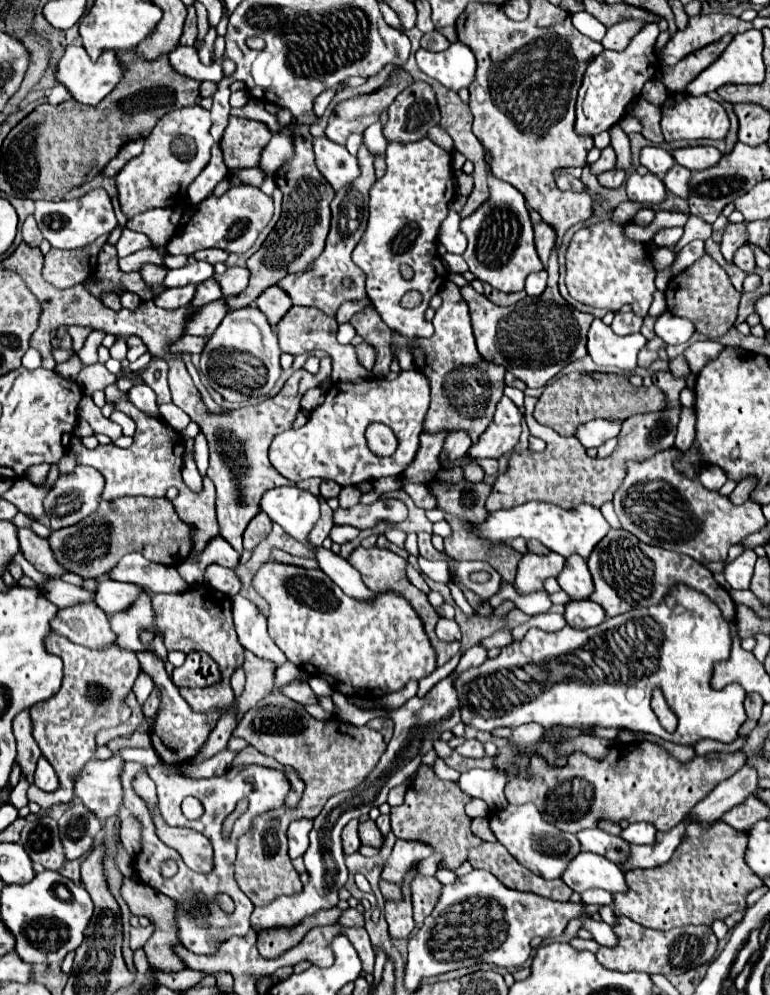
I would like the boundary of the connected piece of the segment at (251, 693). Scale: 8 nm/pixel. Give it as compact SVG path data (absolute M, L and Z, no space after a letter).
M245 649L243 671L245 671L245 675L247 675L245 691L243 691L241 697L235 699L235 703L233 703L233 707L235 707L241 715L247 713L251 707L255 707L267 693L271 693L275 665L273 665L273 663L267 663L267 661L259 659L259 657L255 657L251 651Z

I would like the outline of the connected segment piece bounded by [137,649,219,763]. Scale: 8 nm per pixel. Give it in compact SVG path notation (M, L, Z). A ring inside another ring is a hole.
M143 649L143 651L137 651L137 659L141 663L141 669L153 677L155 685L161 689L163 697L161 697L161 713L159 713L159 719L155 721L155 727L151 731L151 741L153 741L153 747L157 751L157 755L165 761L165 763L183 763L191 757L197 755L199 747L203 745L203 741L207 739L207 735L211 733L211 729L215 727L219 715L197 715L195 711L191 711L191 707L183 701L183 697L179 695L177 687L173 685L173 681L169 679L167 671L165 671L165 661L159 659L155 655L155 651L151 649Z

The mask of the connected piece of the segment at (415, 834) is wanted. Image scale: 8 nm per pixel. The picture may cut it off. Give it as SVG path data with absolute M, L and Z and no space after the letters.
M421 763L413 783L405 793L405 801L399 807L391 809L391 831L395 833L397 839L421 841L429 845L435 853L443 855L439 869L455 871L467 859L469 849L485 843L471 831L473 819L465 813L465 805L469 801L471 797L465 791L461 791L461 787L455 781L439 779L433 771L433 765Z

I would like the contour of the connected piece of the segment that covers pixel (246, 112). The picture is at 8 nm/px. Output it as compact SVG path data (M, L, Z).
M249 97L249 101L245 103L245 107L231 109L231 115L235 115L235 117L255 119L255 121L263 121L271 131L281 129L281 127L277 125L277 117L275 117L275 115L271 115L271 113L265 109L265 105L263 105L261 101L257 103L257 99L253 99L253 97Z

